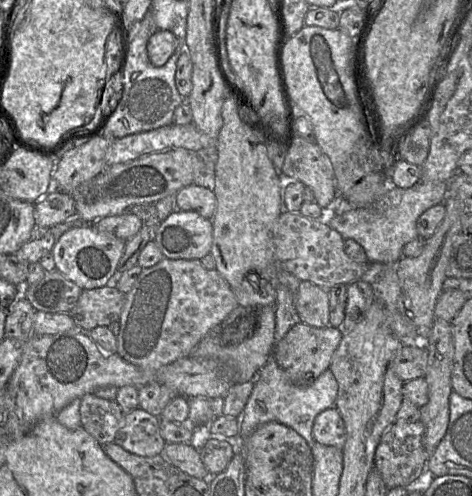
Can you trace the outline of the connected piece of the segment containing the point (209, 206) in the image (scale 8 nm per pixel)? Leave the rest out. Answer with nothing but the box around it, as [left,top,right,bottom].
[176,184,217,220]

